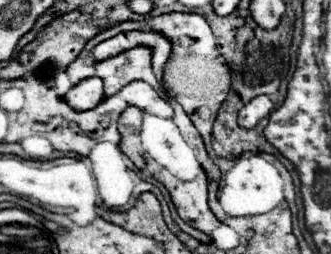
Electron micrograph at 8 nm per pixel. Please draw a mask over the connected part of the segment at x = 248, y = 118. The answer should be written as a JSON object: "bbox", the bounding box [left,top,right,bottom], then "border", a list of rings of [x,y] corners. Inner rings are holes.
{"bbox":[238,96,274,128],"border":[[[256,96],[250,100],[238,114],[238,124],[242,128],[254,128],[262,118],[266,118],[272,112],[274,104],[268,96]]]}

